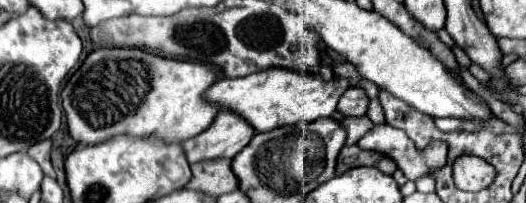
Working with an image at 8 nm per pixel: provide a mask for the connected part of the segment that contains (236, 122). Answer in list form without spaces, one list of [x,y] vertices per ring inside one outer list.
[[[221,110],[213,124],[199,136],[185,140],[183,148],[191,164],[199,160],[233,158],[251,142],[253,136],[255,132],[247,120],[237,116],[235,112]]]

